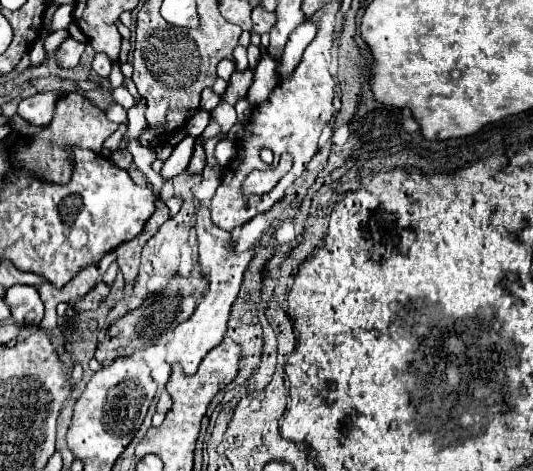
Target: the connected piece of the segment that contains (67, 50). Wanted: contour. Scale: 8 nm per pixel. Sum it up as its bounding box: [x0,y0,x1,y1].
[55,37,85,69]

